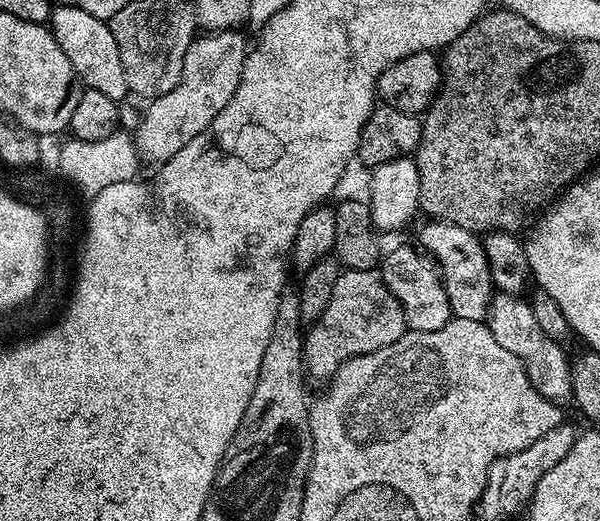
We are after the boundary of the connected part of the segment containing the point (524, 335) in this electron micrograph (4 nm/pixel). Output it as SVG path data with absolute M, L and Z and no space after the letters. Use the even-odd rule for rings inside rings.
M493 294L492 301L488 304L486 322L490 333L494 333L494 341L498 341L498 345L502 345L502 349L514 353L514 357L518 357L518 361L522 361L522 365L526 369L526 377L530 377L534 389L538 389L538 393L542 393L542 397L546 397L551 403L557 405L563 404L563 399L566 401L572 399L572 372L569 356L564 356L564 347L559 342L552 340L542 331L537 318L534 317L534 309L525 298L520 295Z

